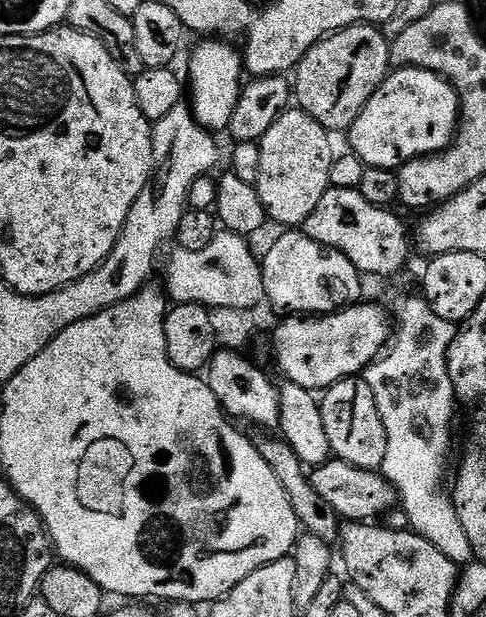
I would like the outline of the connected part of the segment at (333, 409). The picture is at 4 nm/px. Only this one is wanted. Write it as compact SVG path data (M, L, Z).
M363 376L347 377L334 383L322 397L322 419L326 423L326 435L330 438L330 447L339 460L350 463L359 469L379 470L386 459L386 427L374 399L374 391L364 381Z

